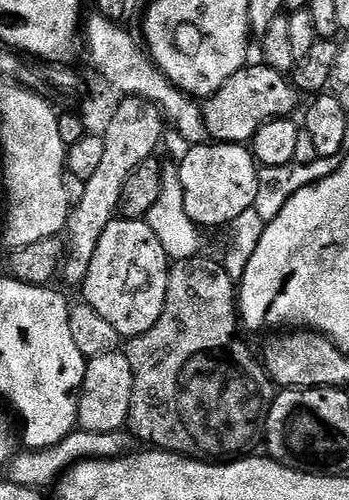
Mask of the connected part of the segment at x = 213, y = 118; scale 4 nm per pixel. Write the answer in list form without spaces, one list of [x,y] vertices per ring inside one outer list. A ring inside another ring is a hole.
[[[265,63],[247,64],[246,68],[236,71],[220,91],[205,98],[202,114],[207,134],[215,142],[228,145],[246,145],[254,140],[256,131],[264,127],[274,117],[290,117],[298,105],[298,93],[289,85],[287,78]]]

